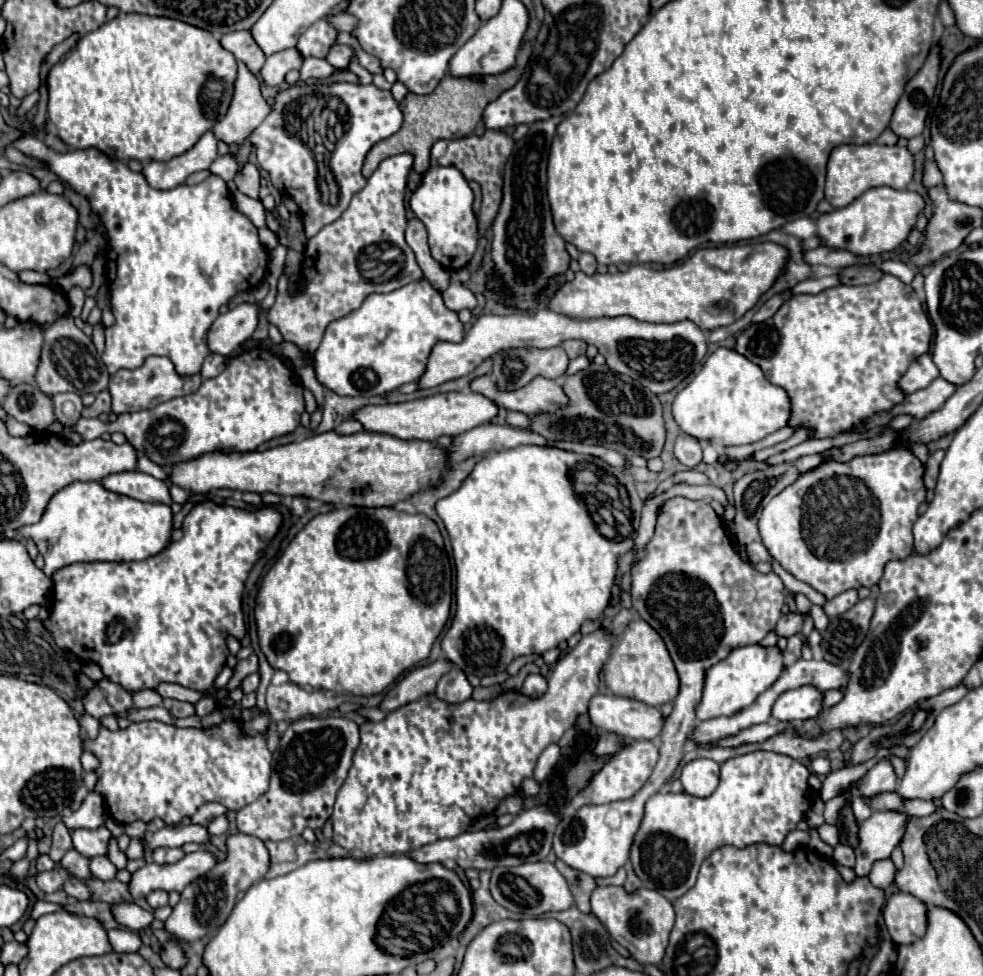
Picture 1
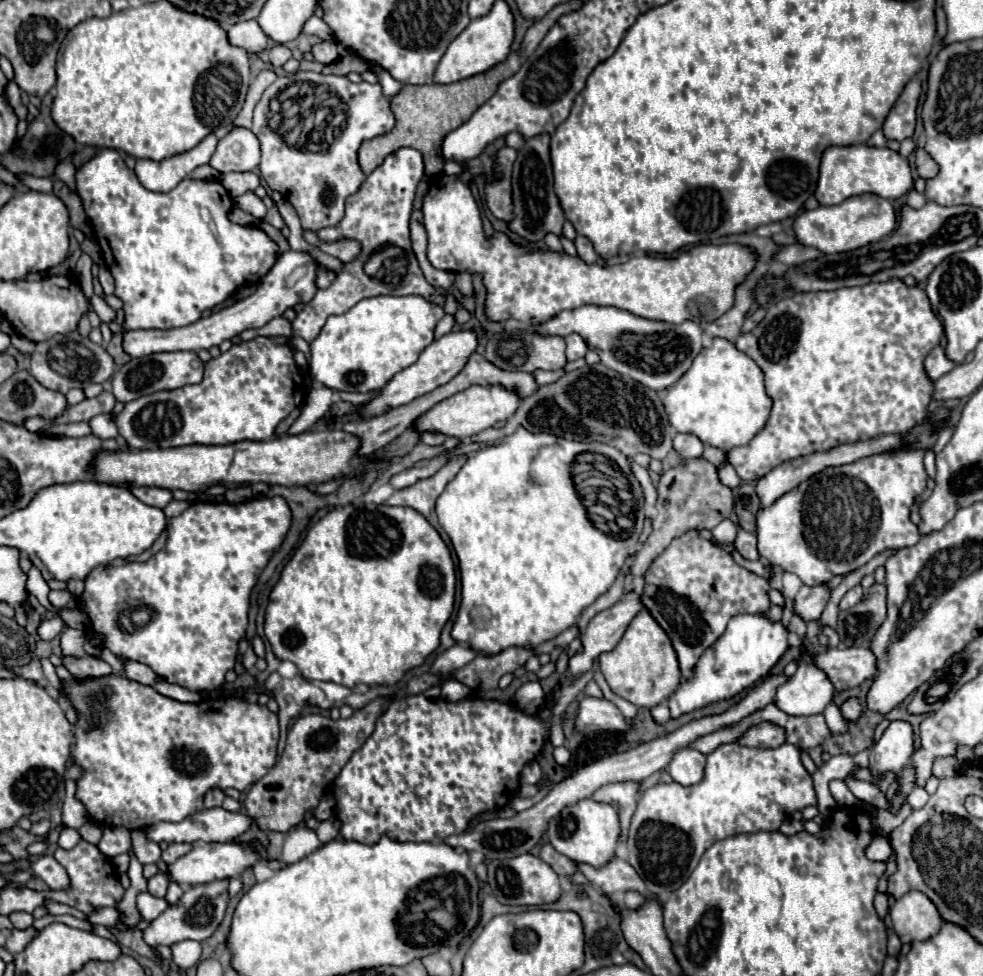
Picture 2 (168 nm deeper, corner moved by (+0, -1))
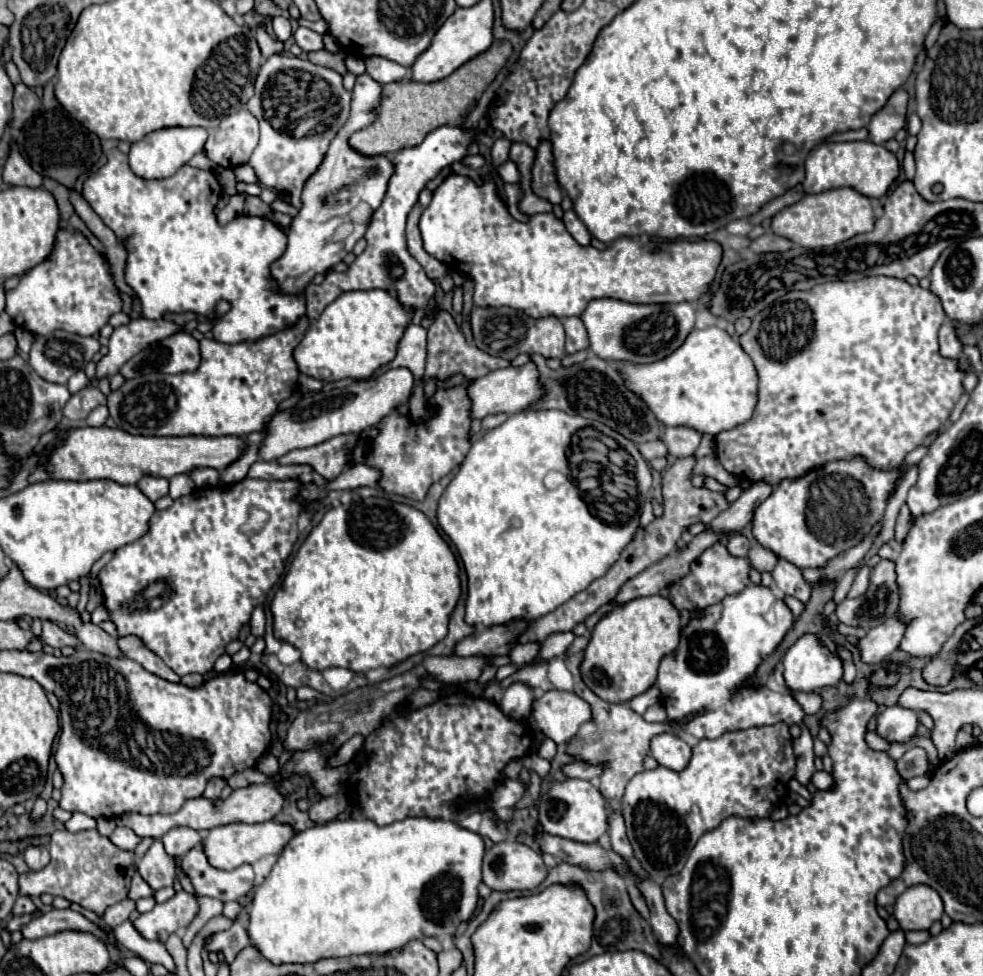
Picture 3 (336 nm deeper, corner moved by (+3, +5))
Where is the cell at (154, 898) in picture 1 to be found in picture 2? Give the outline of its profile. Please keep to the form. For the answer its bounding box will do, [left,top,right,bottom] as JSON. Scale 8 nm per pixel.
[148,872,170,898]

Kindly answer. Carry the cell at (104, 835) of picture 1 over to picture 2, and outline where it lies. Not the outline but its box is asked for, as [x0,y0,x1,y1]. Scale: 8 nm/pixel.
[96,826,130,858]

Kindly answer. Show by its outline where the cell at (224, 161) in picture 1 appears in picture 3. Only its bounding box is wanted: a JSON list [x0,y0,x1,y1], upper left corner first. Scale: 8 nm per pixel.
[205,110,259,168]

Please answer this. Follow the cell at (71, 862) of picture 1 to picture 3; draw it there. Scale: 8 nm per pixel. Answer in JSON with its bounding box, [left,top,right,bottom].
[19,828,137,918]

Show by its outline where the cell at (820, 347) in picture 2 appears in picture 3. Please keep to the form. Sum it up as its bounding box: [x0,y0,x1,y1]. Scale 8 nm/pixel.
[715,276,965,486]

